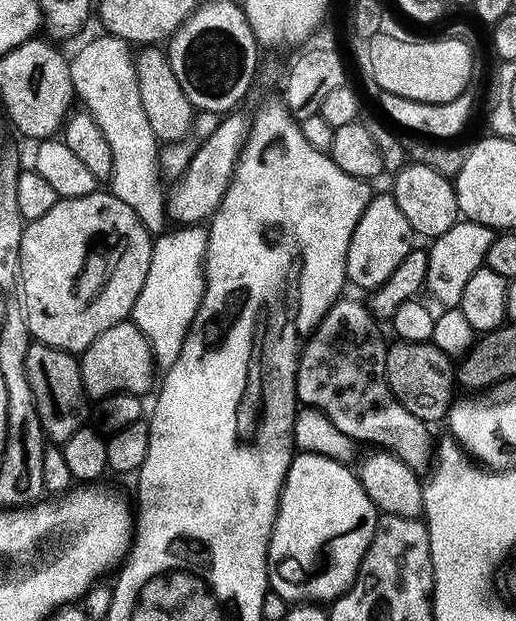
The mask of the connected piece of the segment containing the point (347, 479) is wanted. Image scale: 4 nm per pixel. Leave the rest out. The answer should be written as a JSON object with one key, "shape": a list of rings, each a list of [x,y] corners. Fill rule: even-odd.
{"shape":[[[305,452],[295,453],[294,459],[290,461],[290,467],[286,473],[286,483],[282,486],[282,491],[278,497],[278,514],[274,517],[274,527],[270,533],[270,543],[266,553],[266,576],[268,586],[273,593],[279,594],[287,604],[330,604],[334,599],[345,594],[350,589],[350,585],[358,576],[358,569],[362,566],[364,556],[374,539],[374,533],[378,527],[380,512],[372,504],[368,492],[360,484],[357,473],[345,462],[338,462],[328,456],[309,454]]]}

